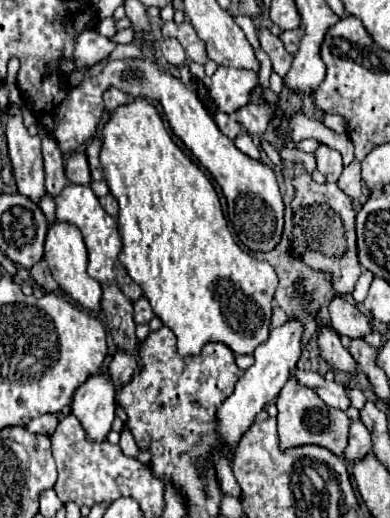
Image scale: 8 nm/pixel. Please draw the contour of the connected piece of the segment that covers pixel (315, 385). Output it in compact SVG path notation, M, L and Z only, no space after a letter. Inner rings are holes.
M294 368L292 370L292 378L296 378L298 384L304 384L304 386L312 388L332 408L346 410L350 406L348 396L344 392L344 384L330 382L324 376L316 374L316 372L306 372L306 370L300 370L300 368Z

